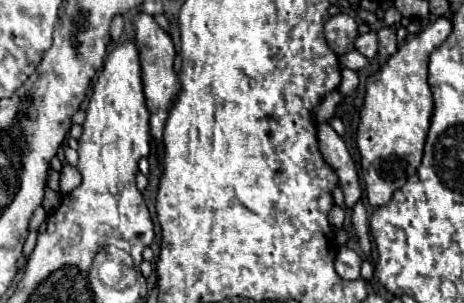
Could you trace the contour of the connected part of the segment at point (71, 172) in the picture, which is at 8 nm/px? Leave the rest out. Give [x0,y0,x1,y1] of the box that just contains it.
[57,145,80,195]

